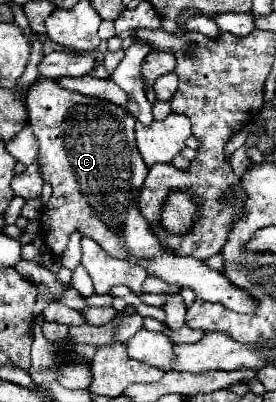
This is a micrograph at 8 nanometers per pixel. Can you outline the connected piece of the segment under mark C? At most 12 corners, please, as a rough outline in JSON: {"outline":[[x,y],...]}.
{"outline":[[39,78],[53,186],[45,244],[73,232],[149,276],[251,314],[259,302],[169,250],[139,210],[149,172],[125,108]]}

